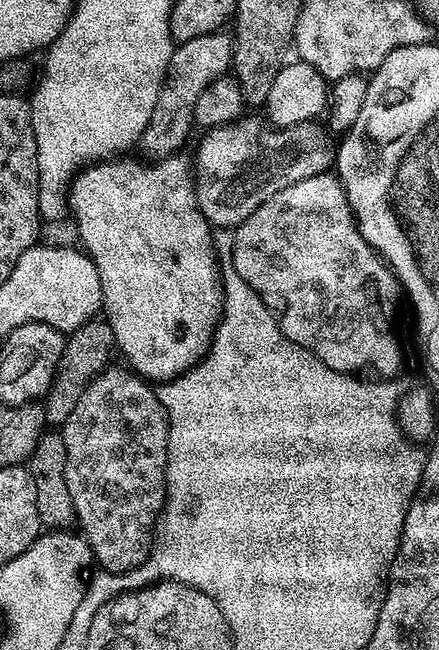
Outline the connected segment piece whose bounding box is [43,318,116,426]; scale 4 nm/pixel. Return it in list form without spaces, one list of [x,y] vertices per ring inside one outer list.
[[[93,318],[88,320],[80,328],[75,328],[67,337],[64,353],[60,359],[59,371],[52,380],[52,386],[48,390],[48,395],[43,401],[44,418],[49,425],[63,426],[66,418],[70,418],[70,414],[74,410],[74,406],[78,406],[78,398],[82,398],[82,394],[88,389],[88,385],[109,367],[108,360],[114,356],[116,348],[116,335],[114,330],[108,325],[107,319]]]

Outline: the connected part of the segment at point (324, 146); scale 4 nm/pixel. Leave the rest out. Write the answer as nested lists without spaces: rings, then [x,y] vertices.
[[[241,118],[221,128],[205,131],[204,141],[194,155],[194,179],[198,206],[208,223],[213,228],[236,228],[246,218],[250,218],[250,214],[254,214],[262,202],[274,198],[278,190],[286,190],[286,186],[294,186],[294,182],[302,182],[329,171],[334,164],[334,144],[324,137],[317,126],[317,123],[309,122],[272,132],[260,132],[258,121]]]

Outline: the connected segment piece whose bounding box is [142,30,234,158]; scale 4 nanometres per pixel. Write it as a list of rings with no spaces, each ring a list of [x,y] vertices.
[[[227,31],[202,34],[202,38],[190,38],[190,42],[176,44],[168,63],[168,74],[158,94],[158,102],[154,102],[154,114],[148,123],[148,129],[142,137],[143,147],[156,152],[157,157],[176,154],[194,132],[194,106],[198,102],[198,94],[210,86],[220,76],[225,75],[233,67],[233,45],[231,35]]]

